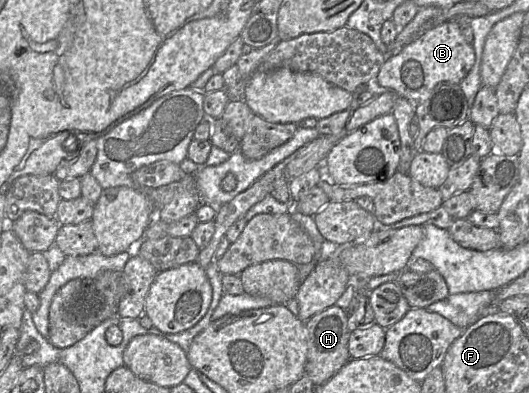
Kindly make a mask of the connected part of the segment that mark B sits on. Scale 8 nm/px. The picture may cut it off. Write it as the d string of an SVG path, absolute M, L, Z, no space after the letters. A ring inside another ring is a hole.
M447 21L420 34L397 55L387 56L378 74L367 89L379 95L393 91L412 104L422 103L440 83L459 84L475 63L475 52L460 31L456 21Z

